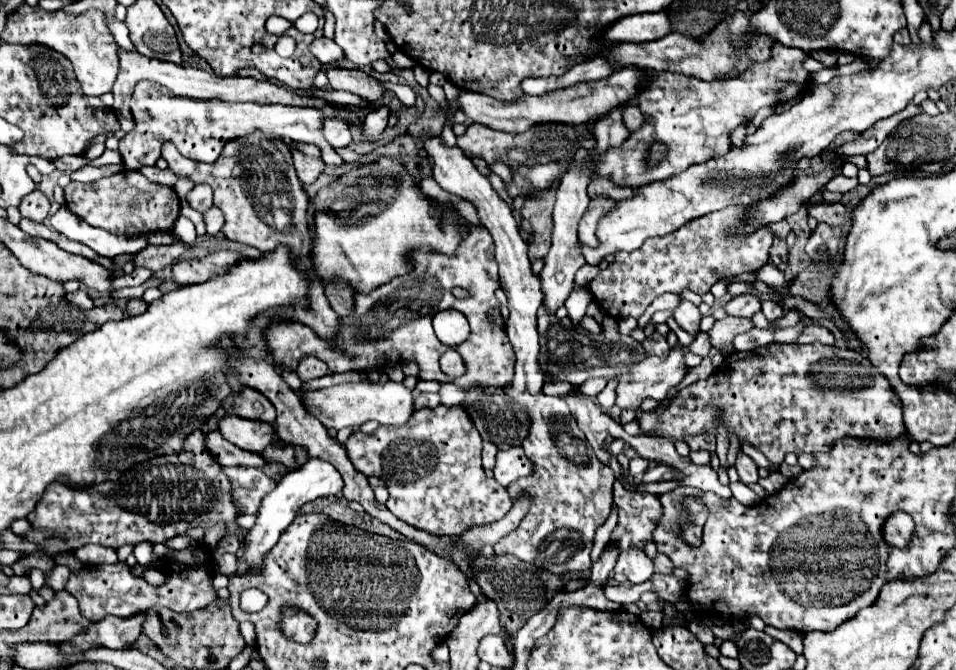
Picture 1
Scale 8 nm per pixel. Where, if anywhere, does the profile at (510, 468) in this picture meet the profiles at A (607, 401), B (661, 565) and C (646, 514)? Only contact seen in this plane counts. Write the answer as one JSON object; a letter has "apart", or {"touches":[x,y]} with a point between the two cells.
{"A":"apart","B":"apart","C":"apart"}

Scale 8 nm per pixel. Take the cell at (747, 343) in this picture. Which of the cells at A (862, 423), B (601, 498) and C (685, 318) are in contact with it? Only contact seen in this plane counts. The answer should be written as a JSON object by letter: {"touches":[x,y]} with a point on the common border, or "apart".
{"A":{"touches":[753,348]},"B":"apart","C":"apart"}

